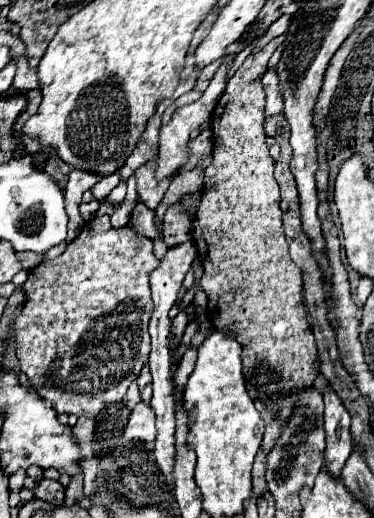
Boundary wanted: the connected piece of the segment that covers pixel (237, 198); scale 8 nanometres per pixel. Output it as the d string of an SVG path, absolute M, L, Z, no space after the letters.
M281 36L273 38L259 52L249 54L245 62L237 68L237 72L229 78L223 96L219 98L213 118L213 166L205 168L205 188L203 200L193 220L193 242L197 254L203 264L201 288L209 296L209 320L213 328L225 328L235 332L235 340L243 346L243 374L247 380L247 392L255 402L261 418L265 420L265 436L263 450L257 454L253 464L253 492L263 496L267 492L267 484L263 478L265 458L271 450L273 442L281 432L281 424L291 416L291 410L297 402L297 388L305 388L315 380L315 360L317 348L313 332L307 324L307 310L301 300L301 270L291 260L289 248L285 242L283 226L281 226L281 208L279 208L279 186L273 178L273 158L269 156L269 146L265 142L263 128L263 106L265 92L261 86L261 78L267 72L267 62L281 44Z

